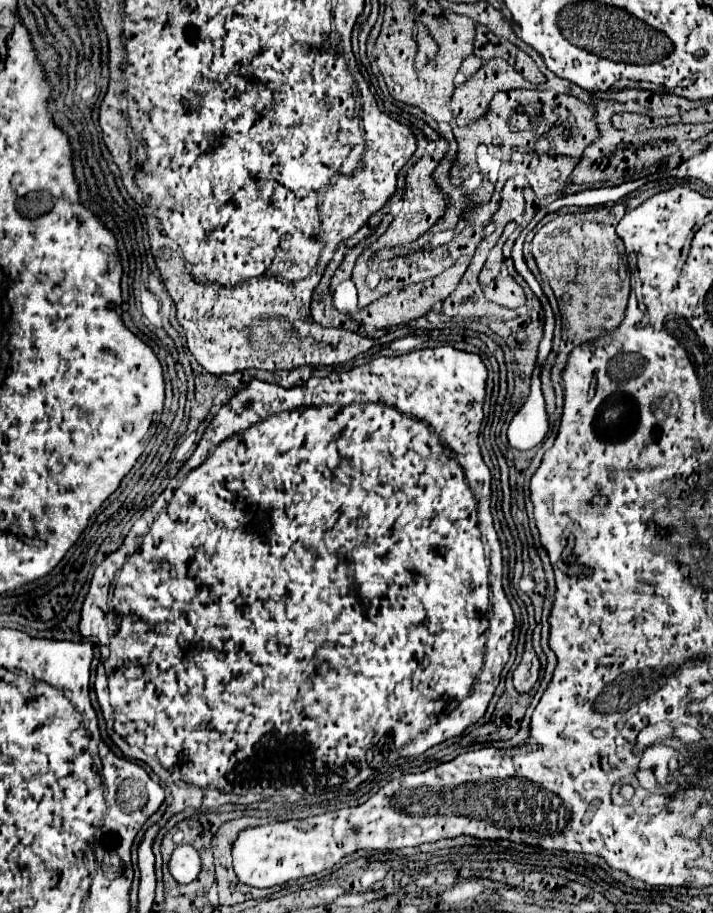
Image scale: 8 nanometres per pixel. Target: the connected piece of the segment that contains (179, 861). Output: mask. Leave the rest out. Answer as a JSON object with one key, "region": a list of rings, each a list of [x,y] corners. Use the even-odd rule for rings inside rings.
{"region":[[[179,845],[169,861],[169,871],[179,883],[191,883],[201,871],[201,857],[193,845]]]}

